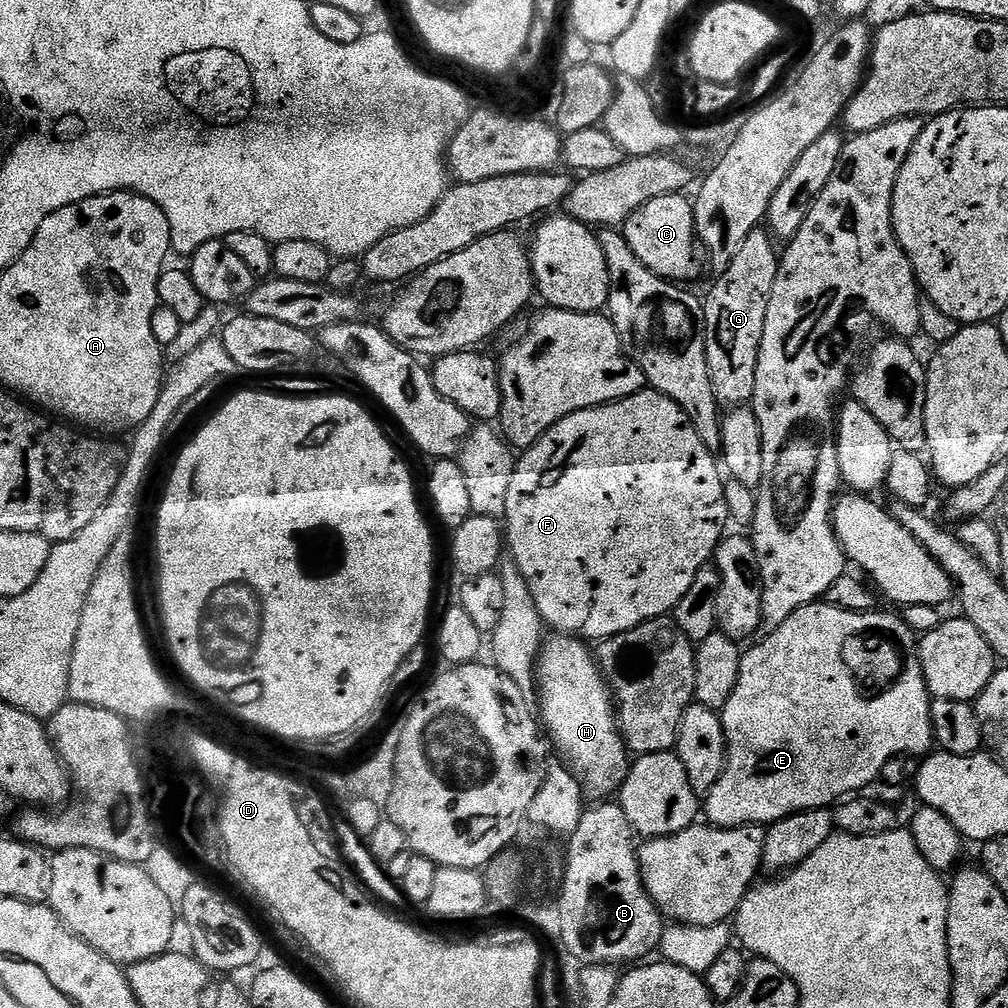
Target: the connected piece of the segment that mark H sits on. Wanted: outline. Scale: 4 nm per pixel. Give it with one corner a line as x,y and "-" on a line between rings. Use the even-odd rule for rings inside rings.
552,634
549,640
547,637
543,641
536,662
536,683
538,693
540,692
538,716
543,727
544,724
548,727
548,732
552,735
557,750
564,755
563,763
580,784
581,793
589,801
592,799
592,802
604,802
611,797
608,796
611,792
612,795
619,793
624,777
628,775
630,753
624,747
624,738
620,734
620,726
608,682
600,670
593,649
591,652
587,647
591,648
583,639
567,634

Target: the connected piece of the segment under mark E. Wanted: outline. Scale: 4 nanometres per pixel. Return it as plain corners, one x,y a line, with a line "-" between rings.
823,602
807,604
794,610
794,614
790,614
790,618
786,618
786,622
782,622
782,626
774,630
774,634
764,636
761,641
761,644
753,643
751,645
753,648
749,652
747,649
741,655
734,694
730,694
730,702
726,702
722,709
726,759
722,774
716,785
706,793
706,799
702,804
702,812
705,817
708,815
706,820
709,825
718,828
745,828
748,824
771,826
788,816
793,816
796,812
808,812
811,808
828,808
833,802
840,802
853,794
863,793
860,791
871,786
885,766
897,758
905,758
904,756
920,758
933,751
933,699
928,695
928,687
922,674
918,636
908,629
906,621
899,620
894,613
879,610
847,612

